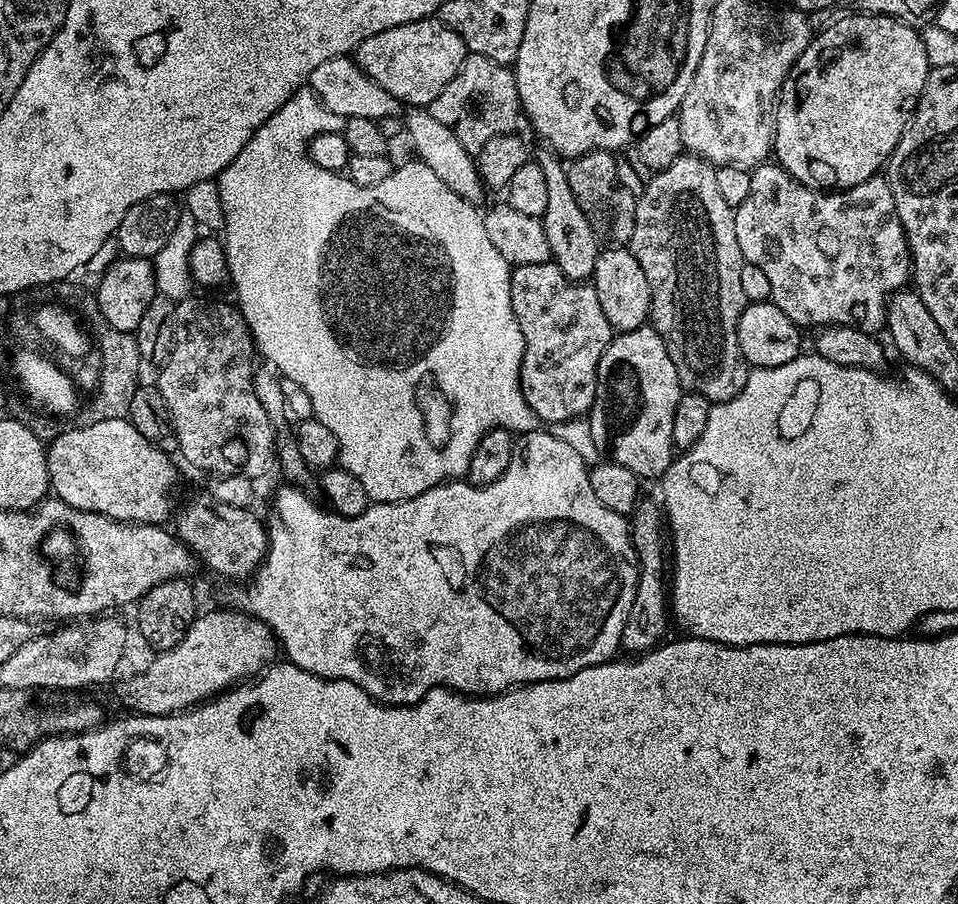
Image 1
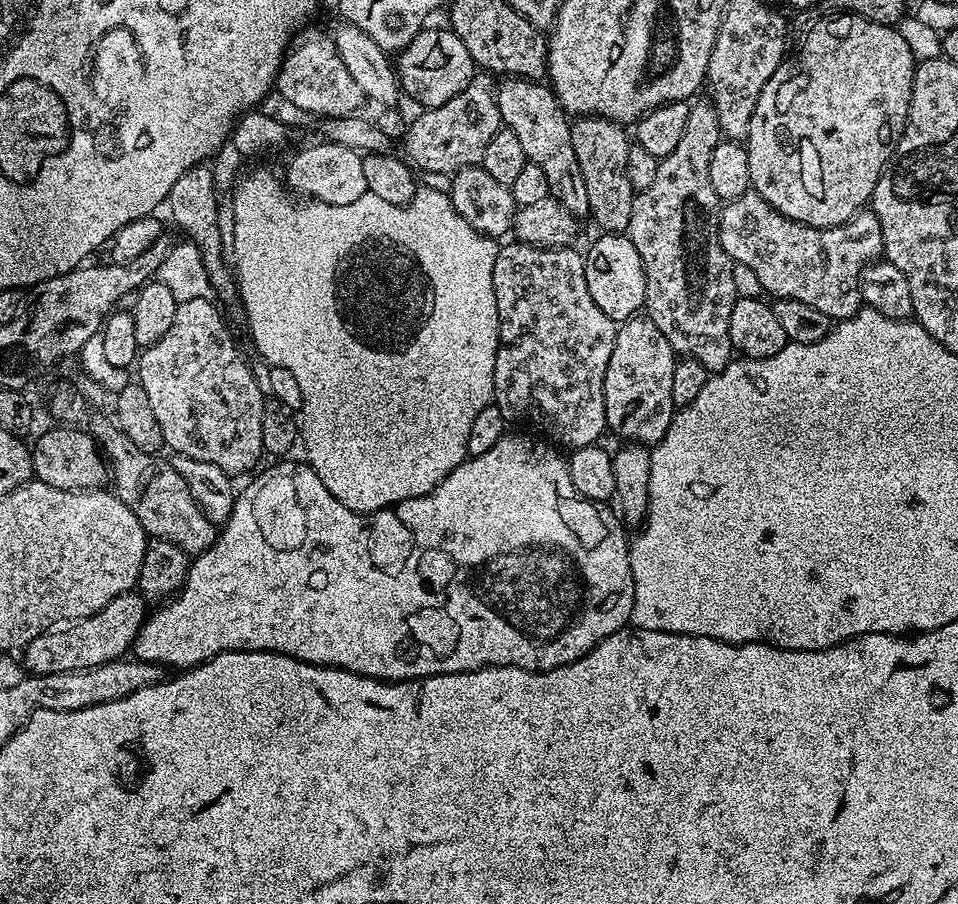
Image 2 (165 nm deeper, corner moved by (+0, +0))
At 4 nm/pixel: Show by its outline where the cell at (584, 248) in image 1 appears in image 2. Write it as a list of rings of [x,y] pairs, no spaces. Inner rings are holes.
[[[508,78],[499,85],[496,101],[503,127],[518,134],[522,150],[526,150],[528,163],[539,166],[542,174],[546,174],[551,199],[558,201],[572,216],[587,217],[586,182],[582,180],[582,170],[574,154],[572,124],[569,113],[556,99],[556,93],[544,82]]]

